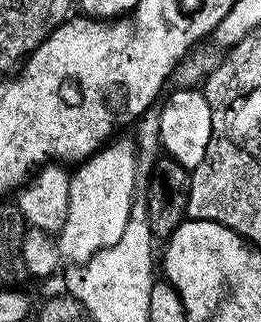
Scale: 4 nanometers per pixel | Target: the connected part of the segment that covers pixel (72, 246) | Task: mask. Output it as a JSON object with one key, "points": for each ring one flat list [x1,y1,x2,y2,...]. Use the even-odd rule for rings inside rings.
{"points":[[115,140,85,159,71,172,68,197,68,219,55,238,37,227,27,228,22,250,27,274,50,277,60,272,66,264,83,265,99,249,120,241,134,210,134,195,138,181,137,144,133,141]]}

